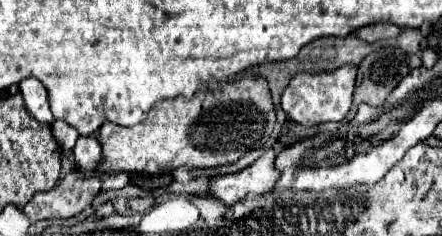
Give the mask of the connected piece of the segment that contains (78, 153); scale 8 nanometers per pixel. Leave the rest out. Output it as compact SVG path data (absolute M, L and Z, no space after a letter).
M79 137L75 147L75 163L83 173L97 171L97 165L101 161L101 145L95 137Z

